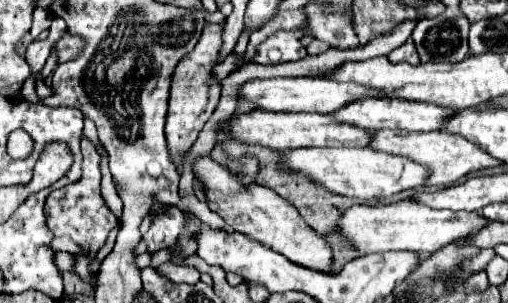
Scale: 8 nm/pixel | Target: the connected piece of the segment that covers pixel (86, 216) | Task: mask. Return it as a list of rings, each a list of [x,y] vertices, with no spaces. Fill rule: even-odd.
[[[82,137],[82,177],[76,183],[70,183],[62,189],[56,189],[48,195],[46,205],[44,205],[44,217],[46,217],[46,225],[52,231],[54,237],[70,237],[78,243],[80,253],[74,255],[74,267],[72,271],[84,279],[86,283],[90,283],[92,287],[96,287],[96,279],[98,273],[90,271],[90,265],[94,263],[98,251],[104,247],[108,233],[118,227],[118,217],[108,209],[108,205],[104,203],[102,195],[100,195],[100,155],[94,149],[92,143],[88,143]]]

